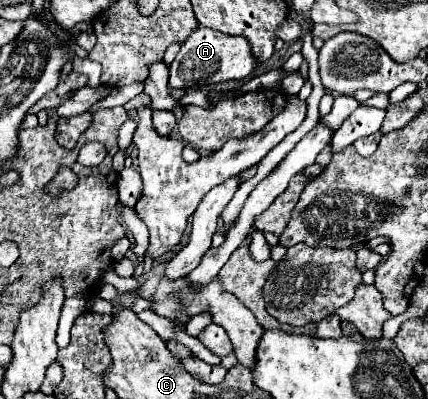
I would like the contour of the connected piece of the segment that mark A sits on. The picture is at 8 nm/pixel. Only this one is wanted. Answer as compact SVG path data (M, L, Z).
M197 26L191 36L181 44L179 54L171 62L169 86L171 88L189 88L189 86L205 86L219 84L227 80L245 80L253 68L257 66L255 58L251 56L251 46L243 36L227 36L211 28Z

